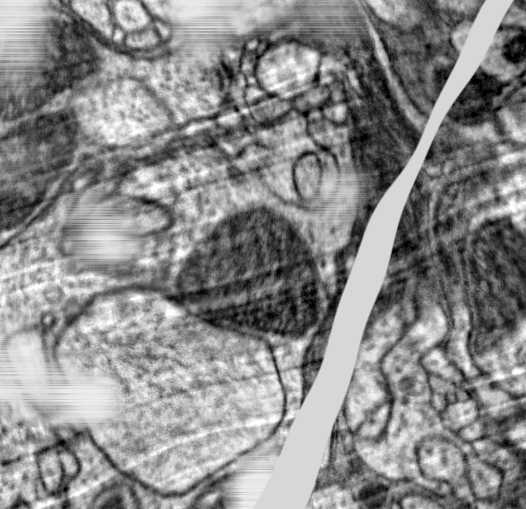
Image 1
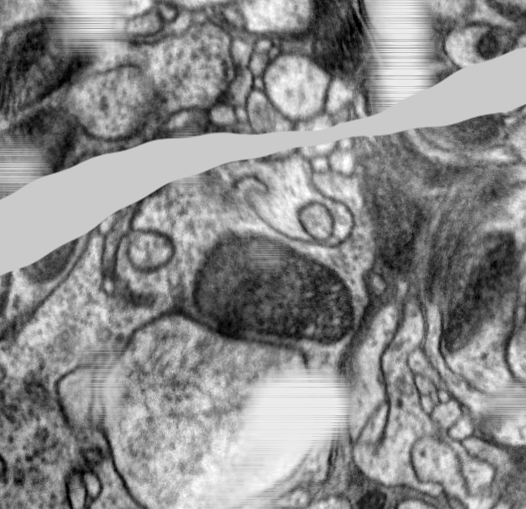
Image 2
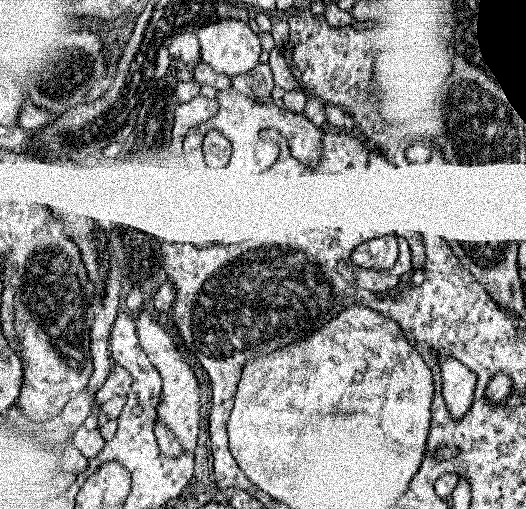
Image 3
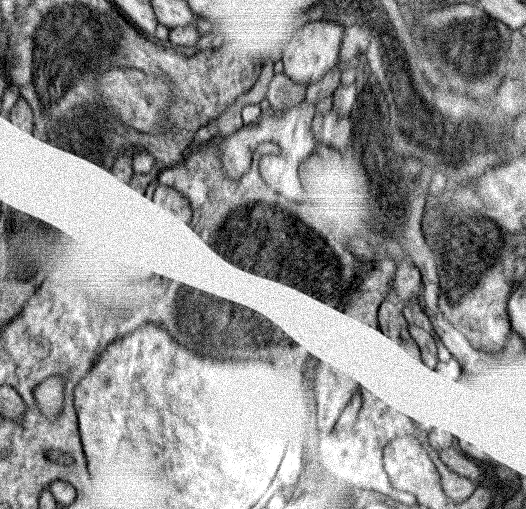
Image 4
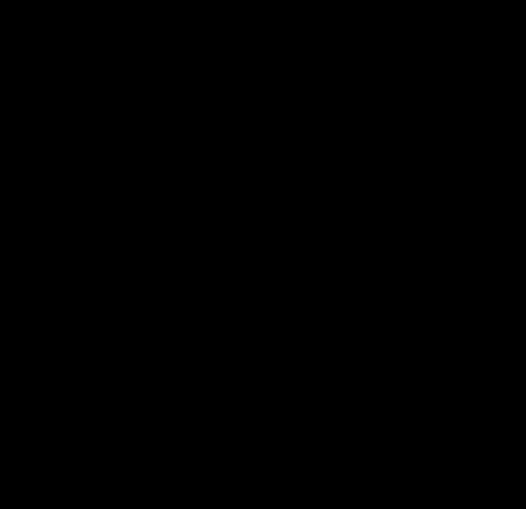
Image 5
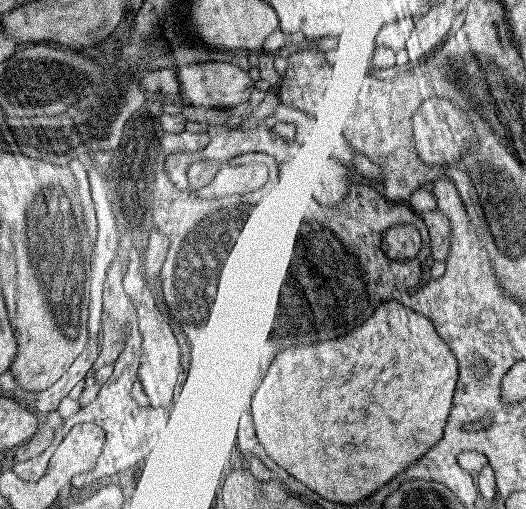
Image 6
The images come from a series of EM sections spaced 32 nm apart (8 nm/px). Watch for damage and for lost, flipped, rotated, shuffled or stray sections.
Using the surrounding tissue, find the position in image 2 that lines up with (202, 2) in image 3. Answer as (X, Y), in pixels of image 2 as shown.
(326, 43)

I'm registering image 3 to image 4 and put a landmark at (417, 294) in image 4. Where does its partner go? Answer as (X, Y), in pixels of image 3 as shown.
(115, 355)

